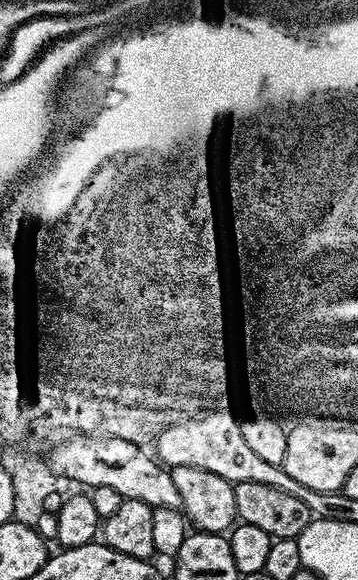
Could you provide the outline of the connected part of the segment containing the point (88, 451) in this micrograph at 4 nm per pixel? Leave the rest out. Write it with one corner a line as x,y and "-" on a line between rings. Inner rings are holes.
76,434
71,438
61,439
64,441
53,450
50,463
50,468
57,477
77,480
89,489
110,486
110,490
118,490
121,498
146,502
152,509
180,508
178,490
174,490
169,469
151,455
148,457
141,445
123,441
122,438
112,437
109,434
91,436

